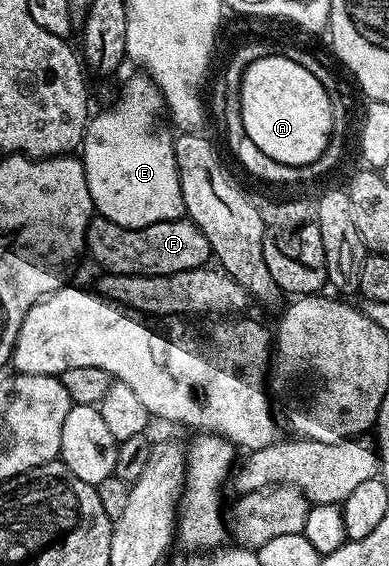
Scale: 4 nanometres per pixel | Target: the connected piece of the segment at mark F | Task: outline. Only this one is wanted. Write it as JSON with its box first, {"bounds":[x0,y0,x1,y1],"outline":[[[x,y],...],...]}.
{"bounds":[86,218,213,276],"outline":[[[102,218],[92,219],[87,228],[86,251],[103,267],[104,273],[168,276],[181,270],[202,268],[213,253],[205,234],[192,220],[166,220],[144,228],[126,228]]]}

